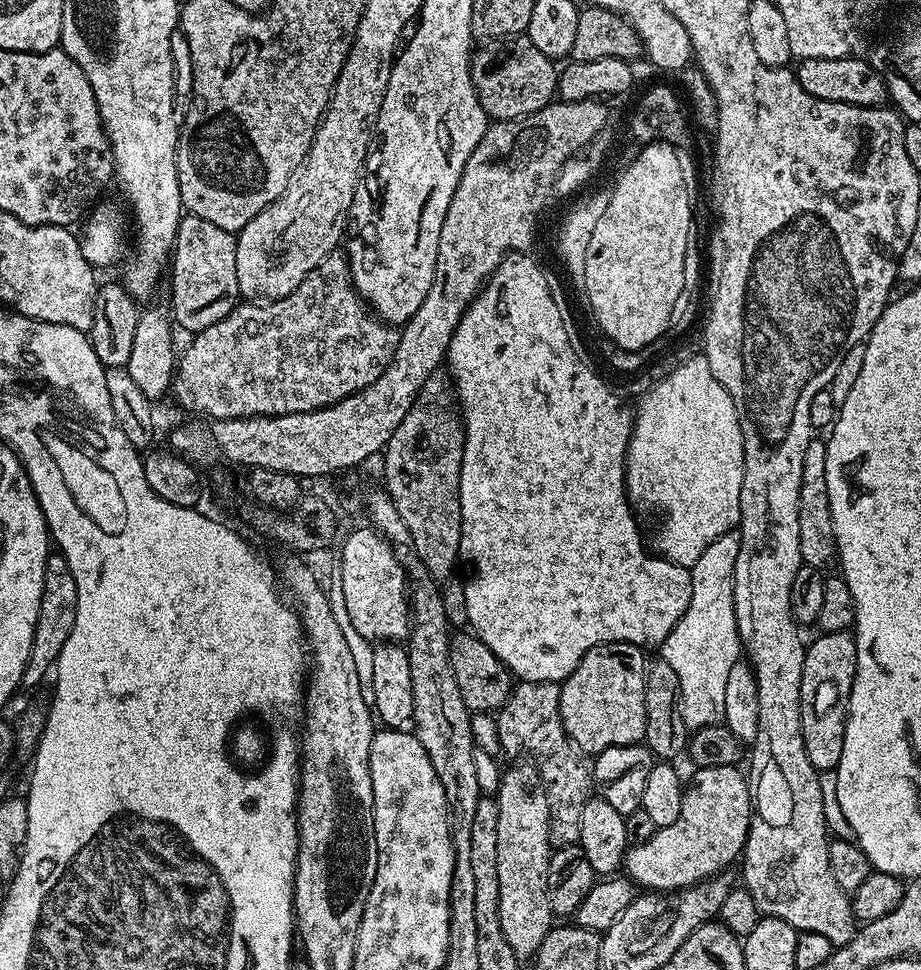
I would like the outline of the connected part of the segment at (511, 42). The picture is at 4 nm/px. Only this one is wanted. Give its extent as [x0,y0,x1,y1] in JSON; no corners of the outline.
[472,35,557,121]

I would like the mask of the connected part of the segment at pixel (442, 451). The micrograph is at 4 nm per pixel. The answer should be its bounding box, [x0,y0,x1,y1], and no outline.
[382,374,464,582]

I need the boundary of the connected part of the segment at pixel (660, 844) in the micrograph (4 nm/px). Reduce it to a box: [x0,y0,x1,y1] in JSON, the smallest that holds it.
[622,765,753,894]

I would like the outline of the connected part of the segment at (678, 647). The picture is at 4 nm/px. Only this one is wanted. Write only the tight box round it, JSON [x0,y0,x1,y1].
[662,531,742,730]

